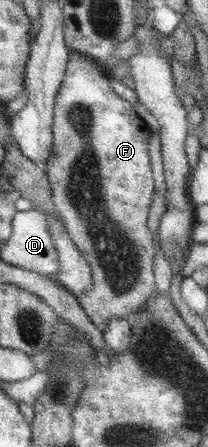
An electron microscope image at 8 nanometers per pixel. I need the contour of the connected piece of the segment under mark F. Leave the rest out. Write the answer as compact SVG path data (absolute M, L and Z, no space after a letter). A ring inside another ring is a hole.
M73 49L72 59L66 74L64 83L60 88L55 109L55 132L52 159L50 165L46 168L49 178L54 188L54 199L58 206L58 211L63 215L63 219L67 225L68 231L77 243L77 246L84 252L88 261L92 264L95 273L95 286L91 291L87 291L84 295L80 295L81 304L88 312L88 315L94 320L94 323L103 330L108 329L111 321L115 317L128 317L132 313L140 313L155 295L157 295L158 282L156 273L156 256L157 256L157 239L153 227L150 225L150 214L154 201L156 186L158 183L155 178L154 159L152 158L151 139L154 129L151 125L136 111L135 105L120 97L114 87L112 87L112 78L116 76L110 70L96 61L89 55L84 55Z

